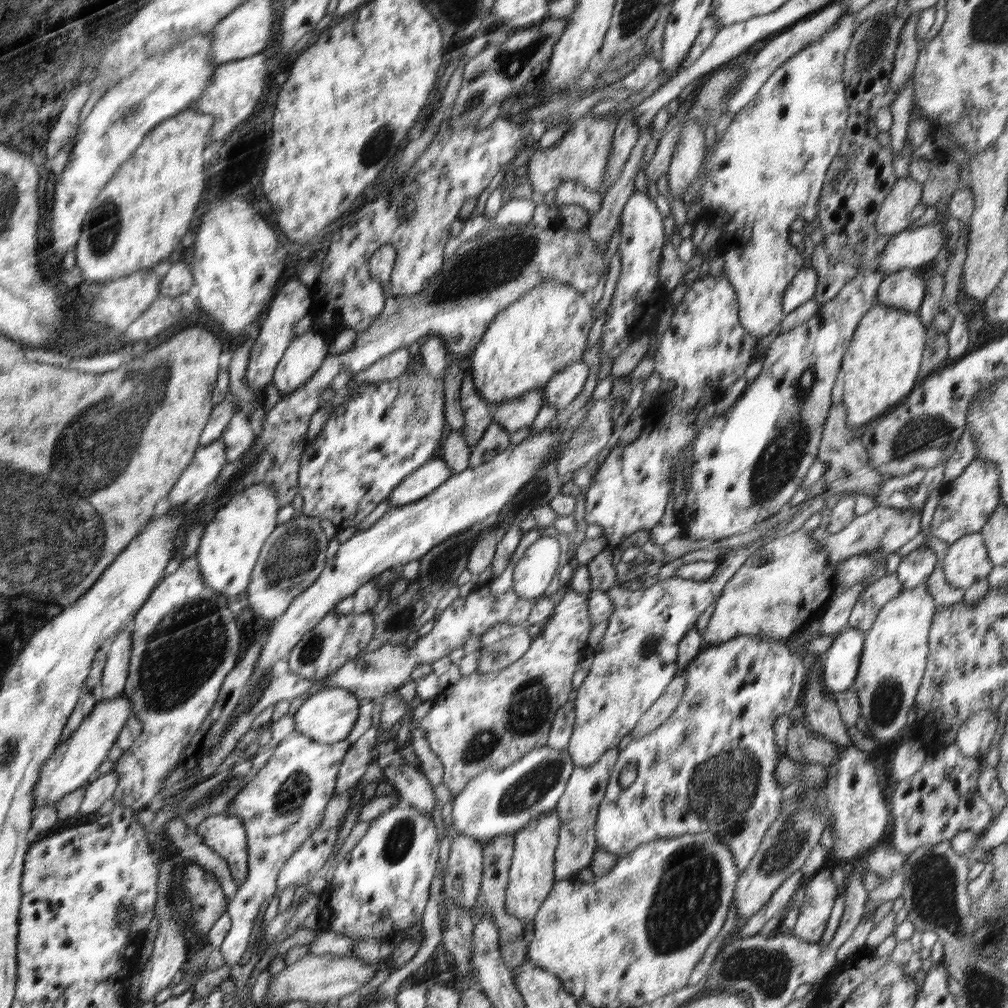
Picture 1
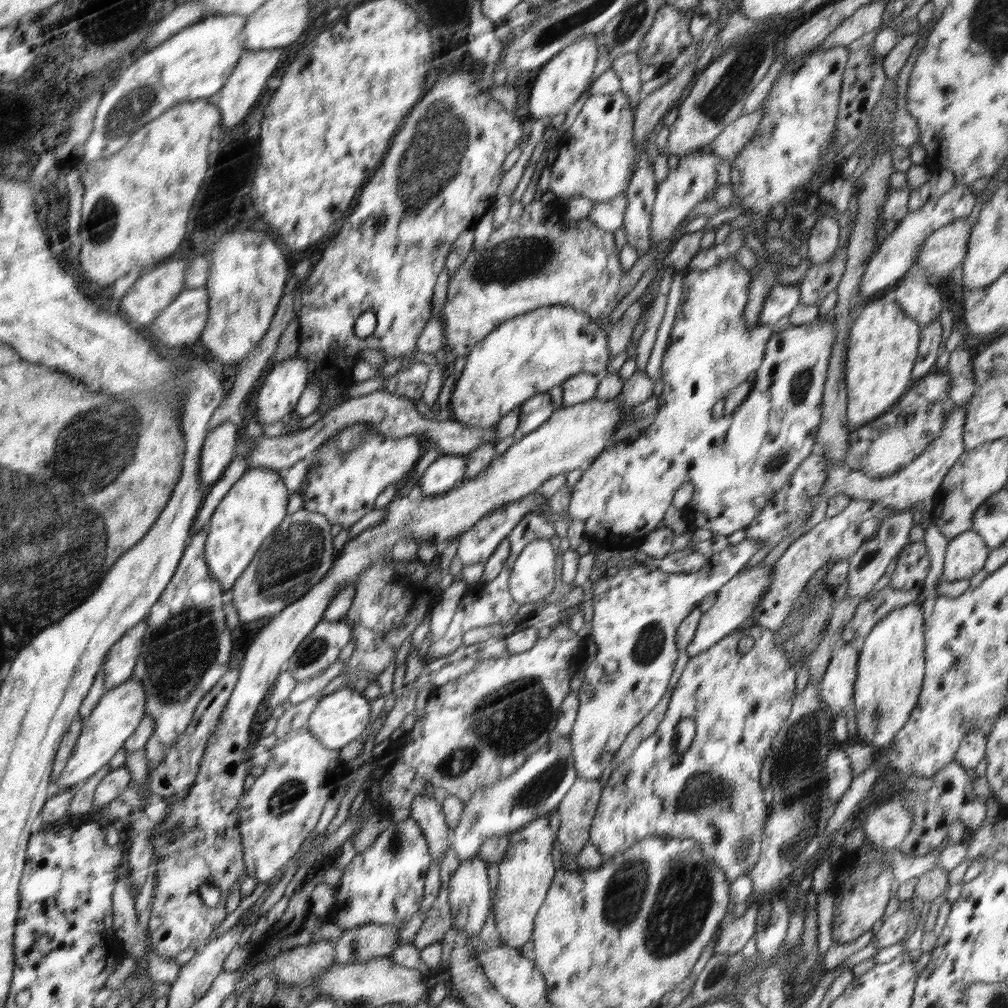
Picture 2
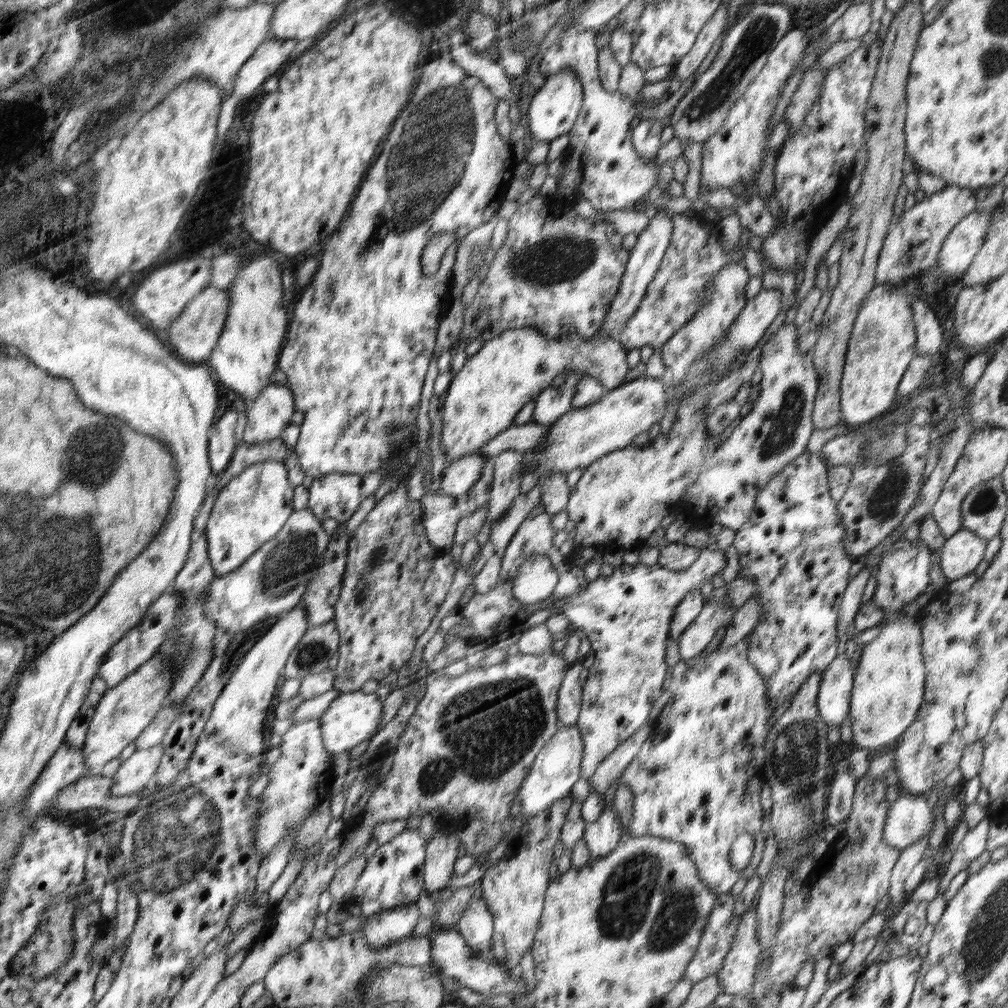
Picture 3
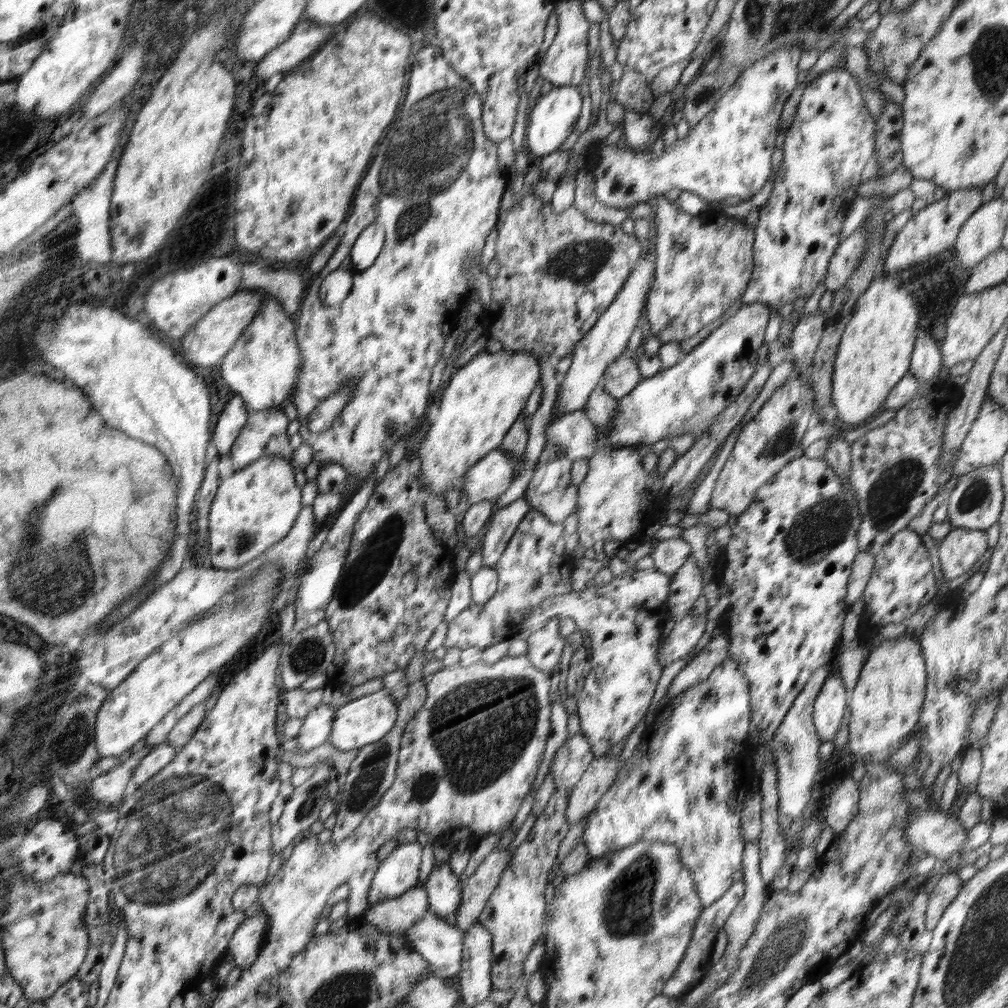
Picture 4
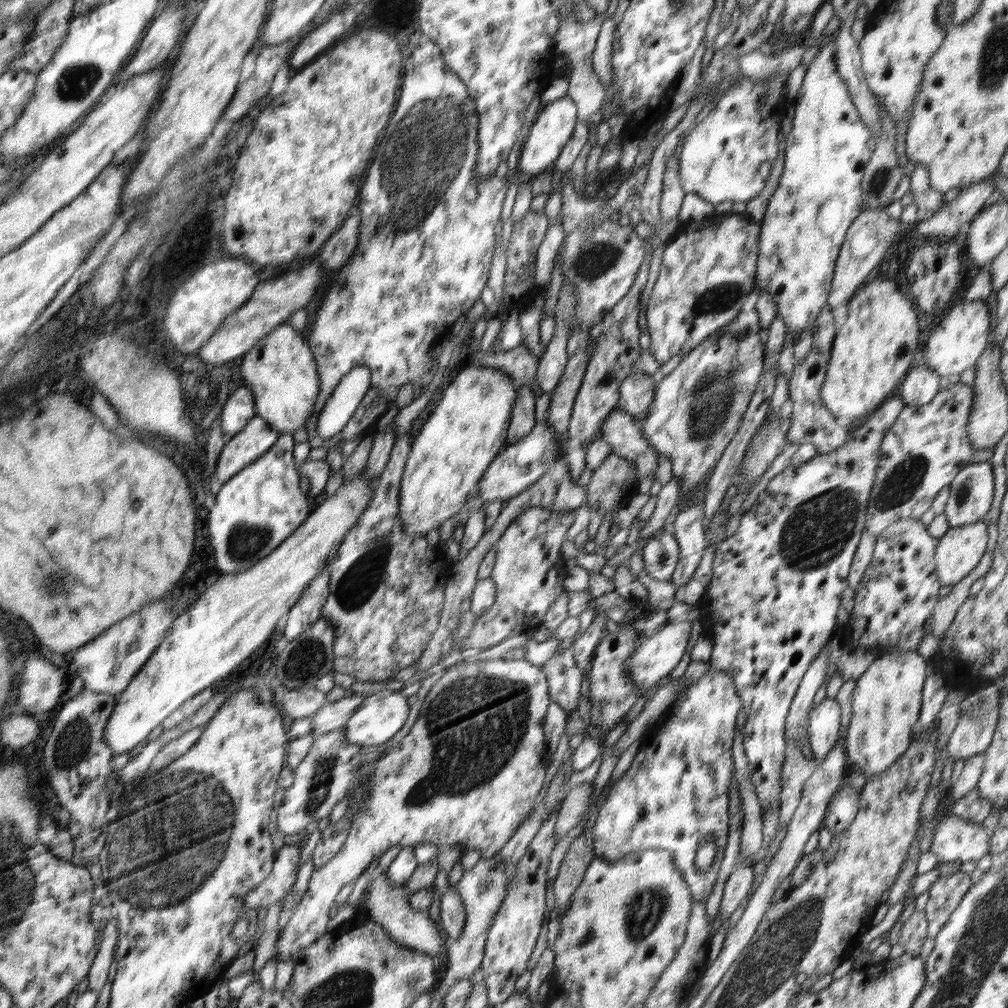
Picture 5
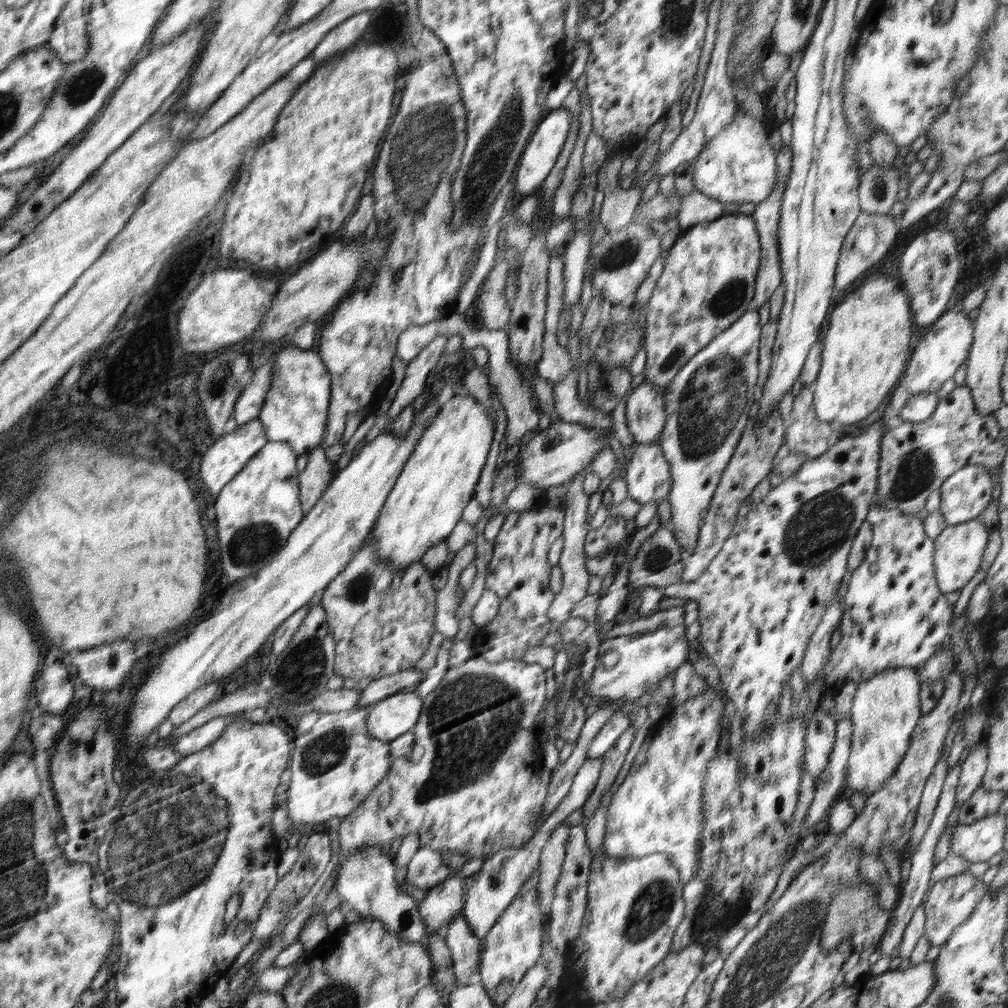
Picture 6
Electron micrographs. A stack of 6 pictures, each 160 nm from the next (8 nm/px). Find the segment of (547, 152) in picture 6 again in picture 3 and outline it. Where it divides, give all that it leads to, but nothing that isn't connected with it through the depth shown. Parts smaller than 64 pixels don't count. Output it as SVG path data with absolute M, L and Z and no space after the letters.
M565 67L560 73L556 73L546 79L542 88L537 90L530 106L528 106L528 128L530 128L530 140L536 142L548 142L549 144L564 134L569 134L578 119L583 102L582 81L574 71Z

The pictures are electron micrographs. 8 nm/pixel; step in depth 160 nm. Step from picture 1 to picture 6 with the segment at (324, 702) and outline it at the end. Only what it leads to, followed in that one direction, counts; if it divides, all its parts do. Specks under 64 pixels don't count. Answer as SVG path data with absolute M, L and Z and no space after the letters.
M405 690L387 697L369 709L367 727L370 736L390 743L418 722L422 699L417 692Z

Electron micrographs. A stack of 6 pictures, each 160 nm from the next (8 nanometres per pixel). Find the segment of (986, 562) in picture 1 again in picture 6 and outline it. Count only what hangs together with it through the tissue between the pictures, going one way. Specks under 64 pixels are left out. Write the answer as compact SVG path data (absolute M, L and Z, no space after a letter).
M980 517L946 527L935 539L933 564L939 590L947 597L955 597L979 570L982 556L988 544L988 529Z

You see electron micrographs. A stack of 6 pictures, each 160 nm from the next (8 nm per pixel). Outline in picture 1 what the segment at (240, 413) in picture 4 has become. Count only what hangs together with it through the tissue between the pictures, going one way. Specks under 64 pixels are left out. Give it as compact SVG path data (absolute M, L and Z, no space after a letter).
M222 439L199 447L190 466L180 475L179 482L169 492L168 502L172 507L192 503L218 478L227 463Z

